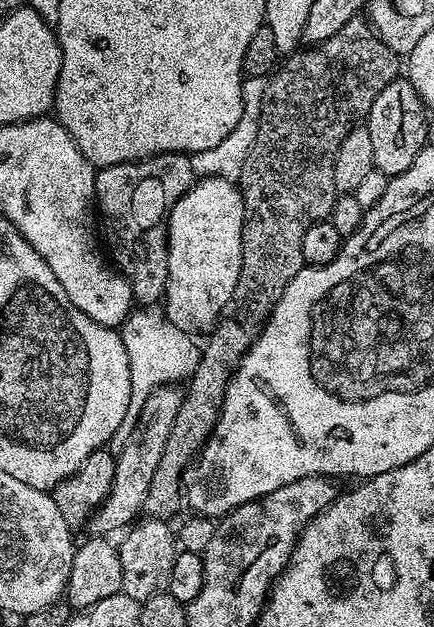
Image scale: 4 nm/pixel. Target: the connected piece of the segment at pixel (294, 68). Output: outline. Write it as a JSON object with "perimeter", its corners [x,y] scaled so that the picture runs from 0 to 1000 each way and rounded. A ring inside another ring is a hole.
{"perimeter":[[[825,27],[800,33],[800,40],[790,40],[786,46],[767,59],[753,59],[742,69],[728,72],[705,73],[700,78],[687,80],[682,85],[668,86],[666,94],[645,102],[618,121],[611,134],[611,147],[604,155],[604,174],[594,180],[594,209],[583,236],[569,244],[569,257],[555,271],[555,284],[551,287],[551,303],[555,308],[555,319],[565,329],[565,357],[560,359],[560,372],[555,373],[555,427],[551,429],[551,448],[541,455],[541,467],[532,467],[532,480],[523,480],[523,486],[514,493],[514,499],[500,507],[500,518],[488,528],[479,530],[477,539],[482,541],[461,555],[461,573],[454,587],[447,589],[445,596],[431,606],[431,616],[424,619],[424,633],[419,646],[412,649],[412,659],[403,665],[403,675],[394,679],[394,697],[385,697],[385,711],[376,715],[376,729],[366,734],[366,743],[357,748],[357,761],[348,761],[348,774],[339,778],[339,793],[329,815],[336,823],[355,828],[378,828],[382,831],[396,829],[396,821],[415,812],[417,802],[422,809],[422,772],[426,767],[426,750],[440,743],[452,734],[454,724],[461,722],[463,715],[470,713],[472,705],[482,700],[482,694],[495,684],[500,667],[509,657],[514,646],[514,633],[523,614],[532,608],[532,601],[546,596],[546,584],[555,579],[555,571],[578,557],[578,550],[601,536],[601,526],[608,525],[611,515],[624,506],[624,499],[634,493],[634,486],[643,480],[643,474],[652,467],[652,461],[671,448],[671,442],[680,442],[680,435],[689,435],[694,427],[705,424],[703,411],[698,410],[698,372],[707,372],[707,365],[721,356],[735,356],[756,351],[763,333],[772,327],[779,314],[776,297],[772,295],[772,244],[781,244],[781,231],[790,231],[790,219],[800,219],[800,212],[811,203],[825,201],[848,185],[855,167],[864,161],[864,155],[873,148],[882,148],[882,142],[896,134],[903,126],[917,124],[919,113],[915,113],[915,100],[919,100],[917,89],[906,86],[906,81],[880,62],[871,62],[857,41],[839,29]]]}

